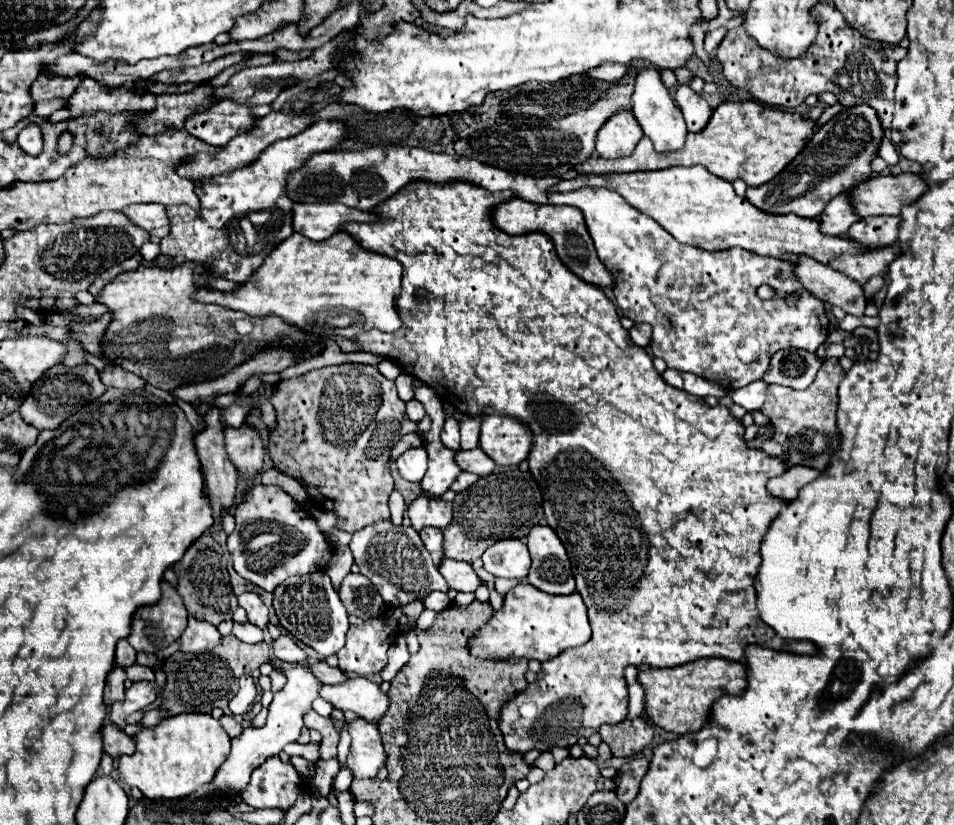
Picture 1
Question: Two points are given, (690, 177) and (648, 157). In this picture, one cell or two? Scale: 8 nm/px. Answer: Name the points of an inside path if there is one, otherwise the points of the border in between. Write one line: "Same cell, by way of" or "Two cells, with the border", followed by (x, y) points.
Two cells, with the border (579, 173), (595, 175), (619, 174), (665, 170), (674, 166), (690, 167), (700, 165), (706, 168), (710, 174), (714, 174), (714, 176), (732, 183)

